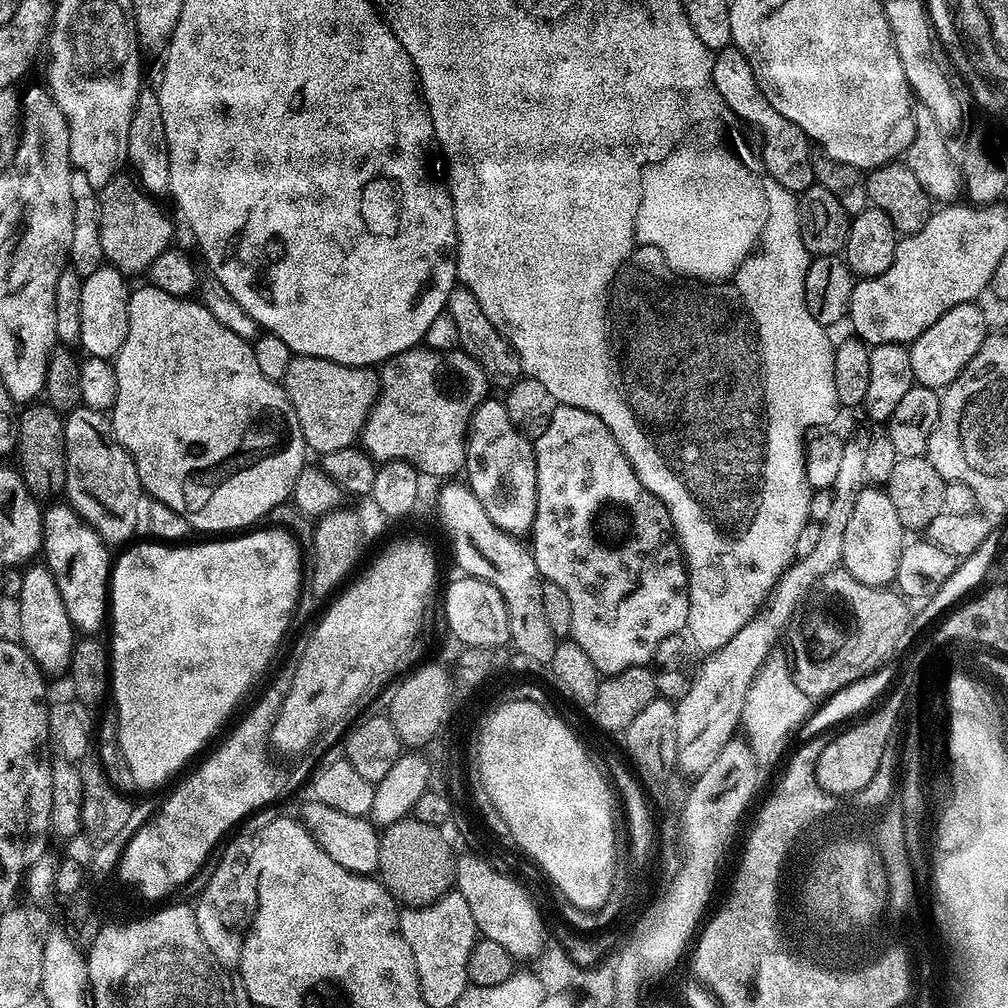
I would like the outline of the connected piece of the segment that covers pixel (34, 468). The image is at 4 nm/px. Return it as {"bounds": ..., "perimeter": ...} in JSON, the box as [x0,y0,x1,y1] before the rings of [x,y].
{"bounds":[18,402,66,502],"perimeter":[[[47,402],[33,403],[21,412],[24,413],[18,416],[18,471],[32,496],[41,502],[55,501],[52,499],[63,493],[66,482],[64,421],[61,413],[55,412]]]}

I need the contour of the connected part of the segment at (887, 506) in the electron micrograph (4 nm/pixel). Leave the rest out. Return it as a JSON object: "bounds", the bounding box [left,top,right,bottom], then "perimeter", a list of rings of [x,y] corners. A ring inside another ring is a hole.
{"bounds":[842,486,906,588],"perimeter":[[[876,486],[866,487],[862,494],[858,494],[854,514],[846,526],[842,541],[842,567],[866,586],[883,588],[891,585],[896,579],[898,562],[906,543],[904,536],[906,530],[902,522],[898,522],[894,502],[890,502],[887,491]]]}

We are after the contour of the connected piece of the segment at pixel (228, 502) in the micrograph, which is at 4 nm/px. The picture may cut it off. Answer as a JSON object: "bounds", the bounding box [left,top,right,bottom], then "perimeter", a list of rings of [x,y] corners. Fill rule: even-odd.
{"bounds":[110,286,306,534],"perimeter":[[[145,286],[131,293],[128,297],[128,313],[130,322],[126,330],[126,342],[122,342],[122,350],[114,357],[116,369],[116,400],[110,409],[112,433],[116,440],[130,454],[134,466],[138,470],[141,489],[147,495],[158,498],[158,502],[166,502],[170,510],[182,514],[186,518],[189,529],[200,532],[216,532],[212,534],[232,534],[237,530],[248,530],[253,527],[255,520],[263,518],[267,512],[272,512],[284,499],[292,495],[292,488],[298,481],[306,465],[304,452],[306,445],[302,426],[298,422],[298,414],[294,414],[294,406],[290,398],[284,393],[283,387],[277,381],[266,378],[262,370],[258,370],[258,362],[254,359],[254,352],[249,341],[242,339],[234,330],[226,330],[210,310],[192,298],[181,298],[166,294],[166,290],[158,290]]]}

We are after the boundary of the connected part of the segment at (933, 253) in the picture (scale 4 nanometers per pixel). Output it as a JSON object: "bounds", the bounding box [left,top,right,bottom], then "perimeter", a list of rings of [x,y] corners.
{"bounds":[847,202,998,345],"perimeter":[[[956,202],[949,204],[952,212],[944,207],[933,211],[922,230],[905,235],[896,245],[894,262],[890,262],[886,274],[860,278],[853,283],[847,319],[852,320],[852,328],[856,331],[853,333],[865,344],[911,345],[927,328],[934,326],[942,314],[959,304],[979,301],[979,296],[989,291],[988,283],[998,261],[996,256],[988,256],[988,220],[956,220],[959,205]]]}

